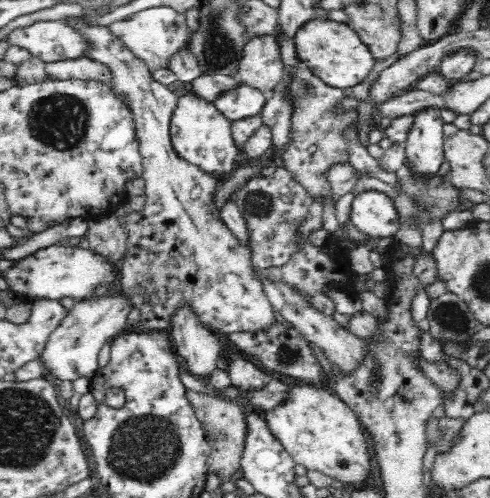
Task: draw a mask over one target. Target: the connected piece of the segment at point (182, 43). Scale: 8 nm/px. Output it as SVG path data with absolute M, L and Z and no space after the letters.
M161 6L139 10L126 18L110 22L107 27L153 74L155 71L168 69L171 56L187 46L191 28L185 20L185 14L168 6Z

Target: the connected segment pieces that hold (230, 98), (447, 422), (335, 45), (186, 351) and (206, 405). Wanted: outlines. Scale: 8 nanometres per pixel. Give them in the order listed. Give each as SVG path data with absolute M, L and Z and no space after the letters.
M242 84L240 88L222 94L215 104L231 122L254 118L261 116L268 102L263 93L258 88Z
M433 416L424 420L424 449L436 448L436 456L449 453L461 441L466 418L461 416Z
M316 17L302 26L294 40L298 57L326 84L336 89L345 89L364 82L374 65L379 61L369 45L346 22Z
M182 311L173 320L170 331L176 342L177 354L184 358L182 366L194 377L207 381L222 362L222 344L212 330L202 327L190 311Z
M184 388L184 396L187 397L188 402L195 410L203 428L207 430L207 438L213 447L213 456L210 459L211 471L217 471L223 480L229 479L237 468L240 468L241 458L246 446L248 436L246 408L235 401L211 397L186 388Z

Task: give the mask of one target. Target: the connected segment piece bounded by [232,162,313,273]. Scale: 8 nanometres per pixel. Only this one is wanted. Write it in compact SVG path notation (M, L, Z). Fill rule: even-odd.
M275 162L262 166L254 176L248 177L232 197L245 223L245 243L251 252L253 269L260 273L267 268L283 267L294 252L294 225L303 220L313 204L306 189L294 183L288 171Z

